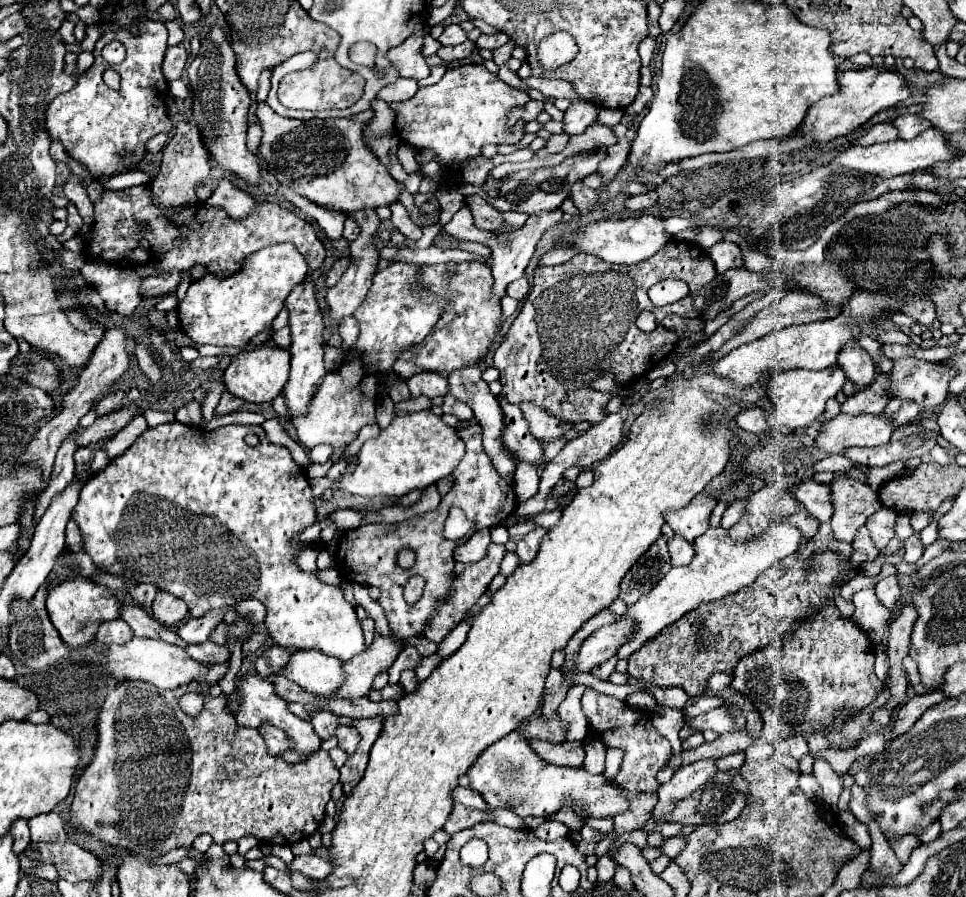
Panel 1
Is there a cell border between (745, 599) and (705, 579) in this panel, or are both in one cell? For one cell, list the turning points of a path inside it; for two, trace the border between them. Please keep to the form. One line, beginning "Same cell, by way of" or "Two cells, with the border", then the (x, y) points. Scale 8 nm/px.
Two cells, with the border (686, 614), (703, 603), (721, 601), (728, 594), (738, 593), (738, 590), (745, 589), (746, 586), (755, 582), (756, 578), (769, 568)

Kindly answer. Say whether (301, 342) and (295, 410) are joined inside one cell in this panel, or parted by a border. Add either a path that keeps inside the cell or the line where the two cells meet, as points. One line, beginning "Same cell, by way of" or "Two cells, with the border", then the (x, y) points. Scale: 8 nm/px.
Same cell, by way of (298, 376)

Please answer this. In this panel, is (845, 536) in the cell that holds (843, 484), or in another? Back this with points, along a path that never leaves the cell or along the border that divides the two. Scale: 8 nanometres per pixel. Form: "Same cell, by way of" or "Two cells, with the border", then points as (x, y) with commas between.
Same cell, by way of (844, 532)

